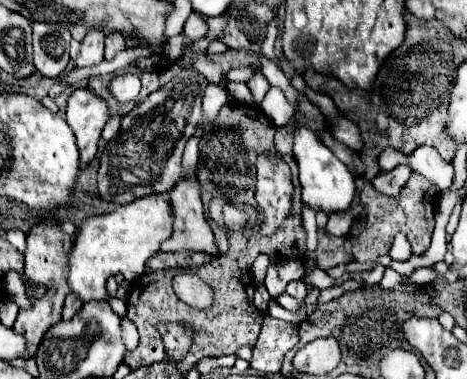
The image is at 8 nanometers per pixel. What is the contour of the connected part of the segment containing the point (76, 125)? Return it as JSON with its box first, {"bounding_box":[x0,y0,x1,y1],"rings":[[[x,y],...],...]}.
{"bounding_box":[65,88,111,168],"rings":[[[77,88],[69,102],[65,120],[73,128],[77,146],[81,152],[81,168],[85,168],[97,152],[97,142],[101,138],[103,126],[109,122],[111,110],[103,98],[91,94],[87,88]]]}

